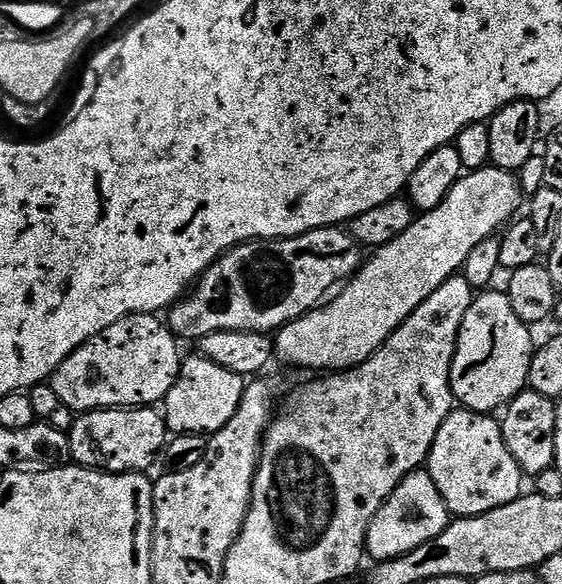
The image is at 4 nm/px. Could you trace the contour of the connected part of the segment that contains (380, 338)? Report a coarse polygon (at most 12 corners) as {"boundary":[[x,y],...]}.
{"boundary":[[510,169],[470,170],[330,300],[278,360],[346,371],[518,214]]}

